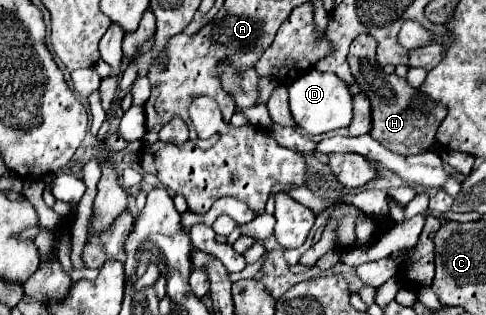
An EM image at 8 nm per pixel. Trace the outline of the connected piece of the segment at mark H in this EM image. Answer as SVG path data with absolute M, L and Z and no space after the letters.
M363 34L351 42L349 56L347 56L351 74L355 76L355 84L359 84L361 92L365 92L369 102L371 102L371 118L373 118L371 136L395 154L403 154L403 156L421 154L431 144L435 144L437 126L443 120L443 116L447 114L447 110L445 110L445 106L429 102L427 112L421 114L415 108L411 108L409 102L399 102L399 100L411 100L417 90L411 86L389 86L387 78L383 76L383 68L377 64L375 50L377 50L375 38Z

